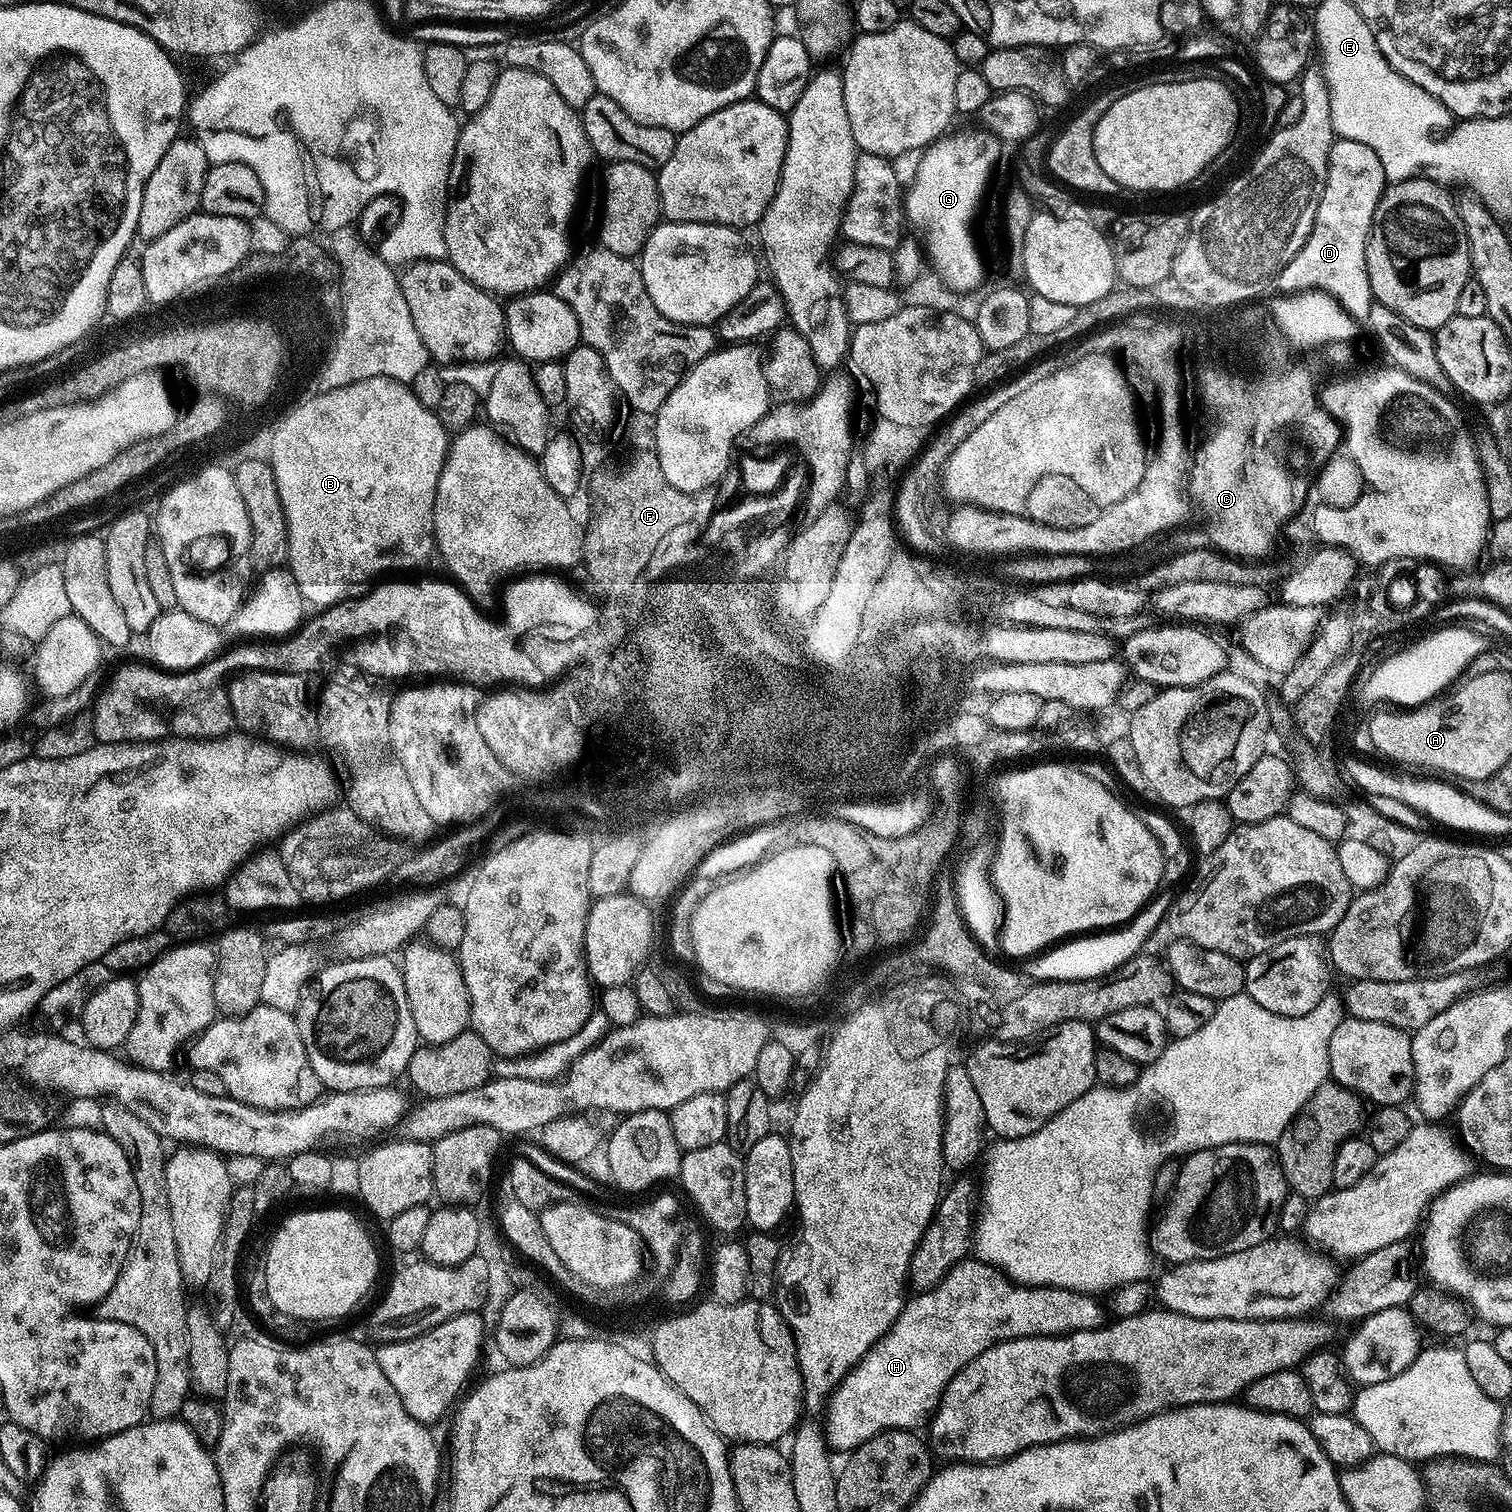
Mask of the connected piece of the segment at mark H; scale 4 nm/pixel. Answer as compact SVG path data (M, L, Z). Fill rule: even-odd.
M965 1258L956 1264L955 1267L948 1272L946 1278L942 1278L942 1282L936 1288L930 1289L928 1292L921 1292L913 1295L905 1303L904 1310L899 1318L896 1319L894 1326L887 1334L876 1343L870 1351L864 1355L863 1359L856 1364L849 1373L848 1377L841 1382L835 1392L832 1393L827 1401L826 1409L828 1408L828 1424L825 1425L825 1435L828 1437L829 1445L833 1449L836 1448L843 1454L851 1453L853 1450L860 1447L870 1438L874 1438L879 1432L889 1430L920 1430L920 1427L925 1427L926 1422L931 1421L940 1400L944 1397L946 1386L960 1371L965 1368L974 1358L978 1358L978 1354L982 1354L988 1348L993 1348L995 1344L1001 1340L1013 1340L1014 1338L1026 1338L1027 1336L1066 1336L1074 1332L1085 1332L1091 1328L1101 1327L1105 1323L1105 1309L1102 1307L1095 1295L1087 1292L1075 1292L1069 1288L1049 1288L1047 1286L1033 1286L1030 1284L1017 1284L1009 1279L1008 1273L995 1268L994 1265L988 1264L985 1260L979 1258Z

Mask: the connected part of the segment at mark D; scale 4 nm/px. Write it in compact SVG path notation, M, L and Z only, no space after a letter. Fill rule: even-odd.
M1337 139L1333 143L1330 154L1328 155L1328 177L1326 178L1326 186L1322 190L1322 198L1318 202L1318 214L1314 218L1314 226L1310 230L1310 234L1306 238L1306 242L1302 246L1302 250L1298 250L1298 254L1294 254L1294 258L1278 273L1274 281L1275 287L1280 287L1279 290L1284 294L1304 293L1310 291L1325 292L1332 296L1341 307L1353 317L1357 322L1367 321L1370 310L1374 303L1372 299L1372 291L1370 290L1370 278L1366 270L1366 246L1368 245L1368 236L1372 233L1372 219L1374 218L1374 210L1380 201L1380 195L1384 193L1386 181L1384 171L1382 170L1382 162L1378 162L1378 154L1374 154L1374 150L1370 150L1370 146L1362 146L1362 142L1354 142L1353 140Z

